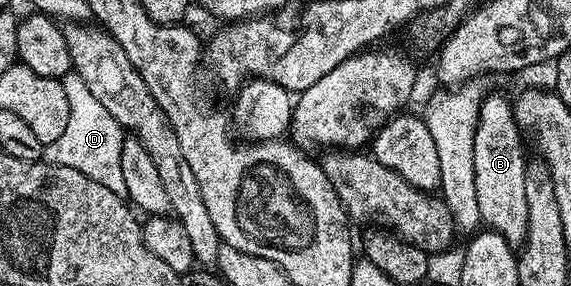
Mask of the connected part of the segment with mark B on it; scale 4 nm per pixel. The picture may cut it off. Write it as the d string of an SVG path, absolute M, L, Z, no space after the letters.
M491 91L483 98L479 112L479 124L475 134L475 180L477 205L481 214L481 223L489 231L503 236L512 246L521 246L528 234L528 194L524 191L524 178L528 155L522 149L523 129L518 127L514 117L514 105L511 97L501 96Z

